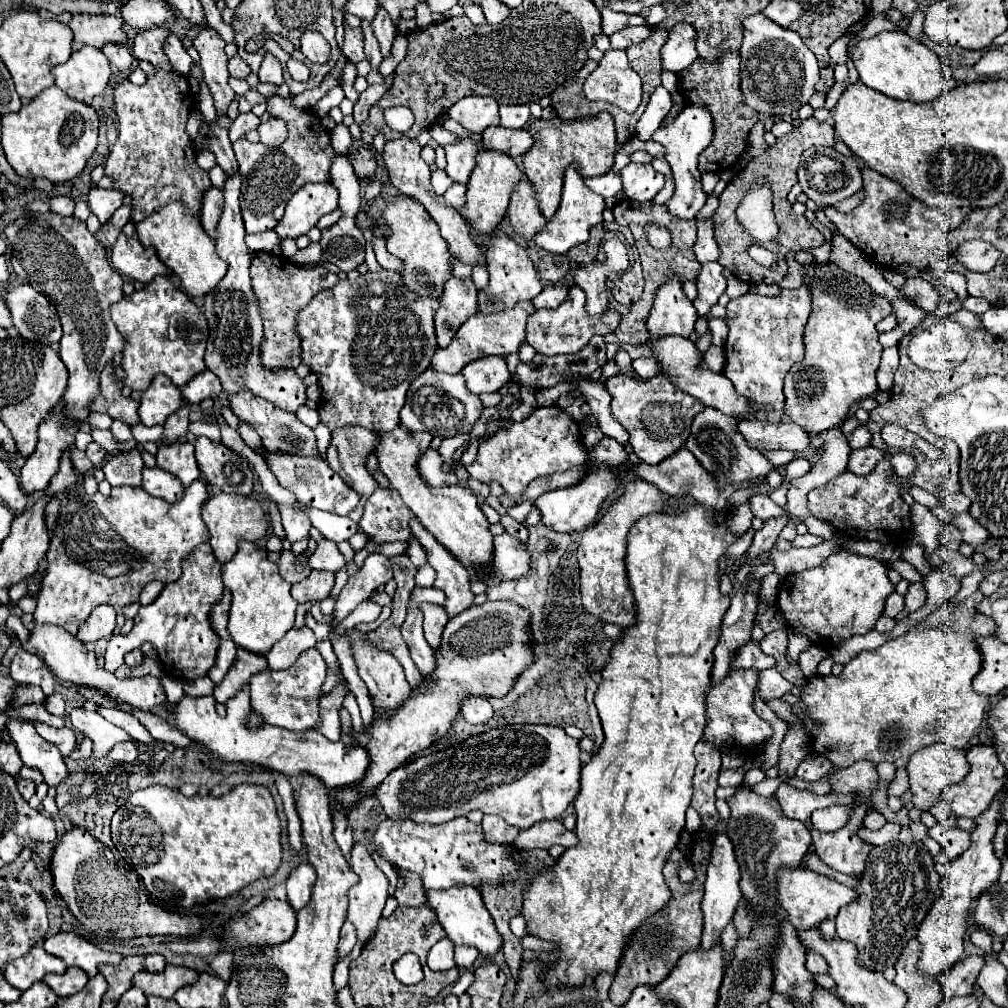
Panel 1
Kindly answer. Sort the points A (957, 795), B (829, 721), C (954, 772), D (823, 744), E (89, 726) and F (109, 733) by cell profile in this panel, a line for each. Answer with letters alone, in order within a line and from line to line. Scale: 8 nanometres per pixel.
A
B D
C
E F

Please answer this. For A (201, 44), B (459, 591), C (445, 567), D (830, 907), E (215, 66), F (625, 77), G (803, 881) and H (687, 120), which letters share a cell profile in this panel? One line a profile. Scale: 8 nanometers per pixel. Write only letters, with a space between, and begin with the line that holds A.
A E
B C
D G
F
H

